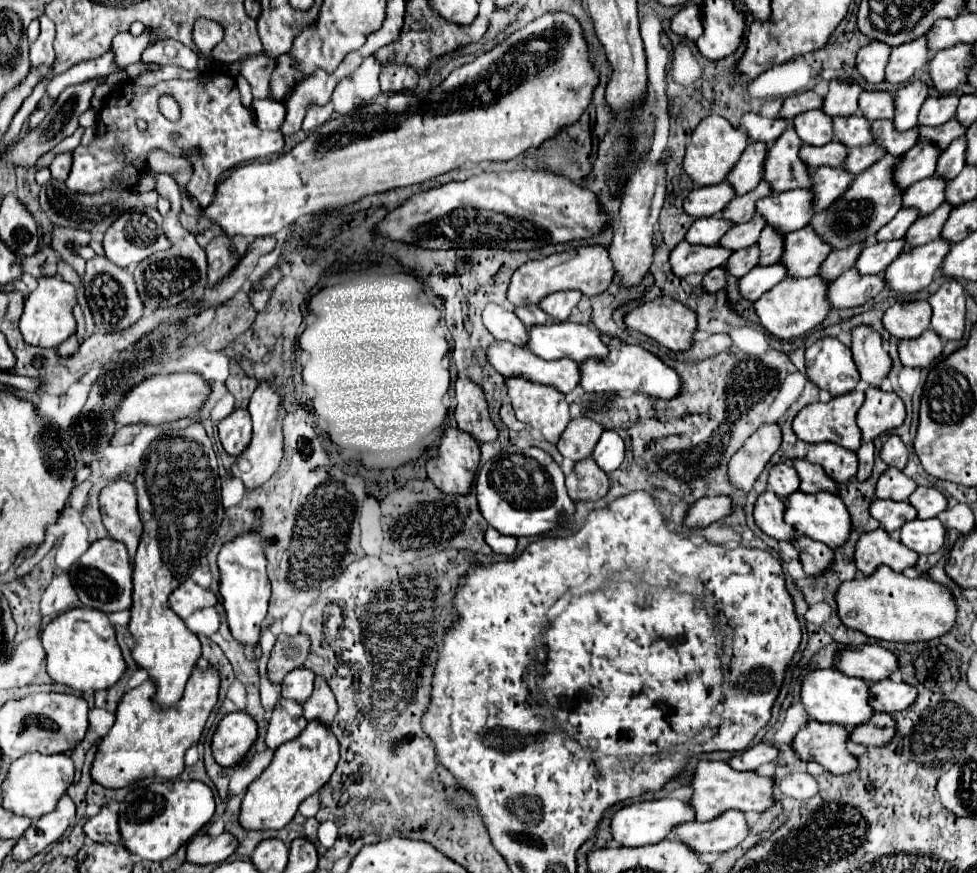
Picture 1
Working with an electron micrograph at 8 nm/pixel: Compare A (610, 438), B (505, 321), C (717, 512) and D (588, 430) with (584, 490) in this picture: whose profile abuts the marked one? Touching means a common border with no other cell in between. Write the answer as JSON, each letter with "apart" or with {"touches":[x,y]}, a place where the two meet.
{"A":{"touches":[599,466]},"B":"apart","C":"apart","D":{"touches":[583,458]}}

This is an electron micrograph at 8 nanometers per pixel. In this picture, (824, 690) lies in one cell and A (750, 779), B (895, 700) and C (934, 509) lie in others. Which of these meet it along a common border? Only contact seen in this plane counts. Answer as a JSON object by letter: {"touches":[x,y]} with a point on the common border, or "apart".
{"A":"apart","B":{"touches":[868,698]},"C":"apart"}

